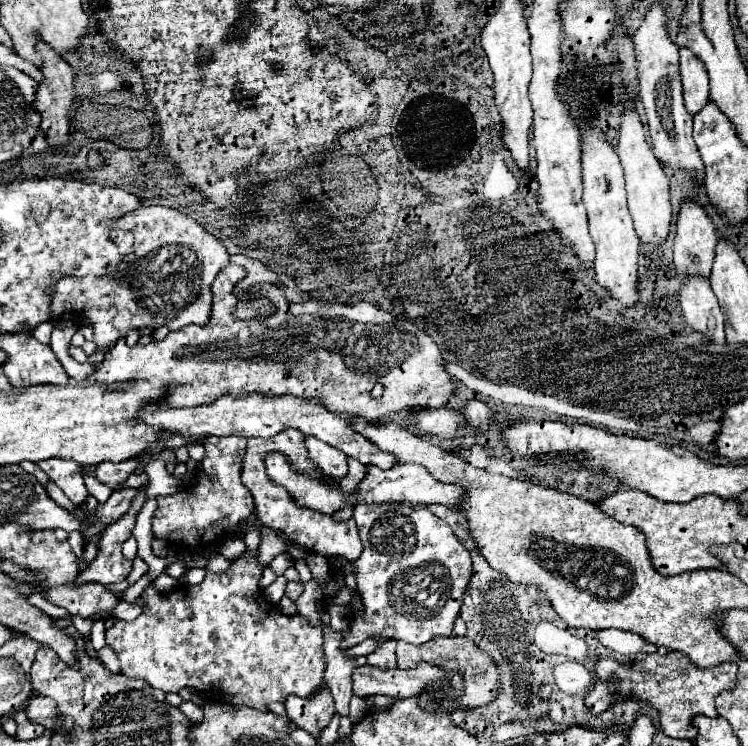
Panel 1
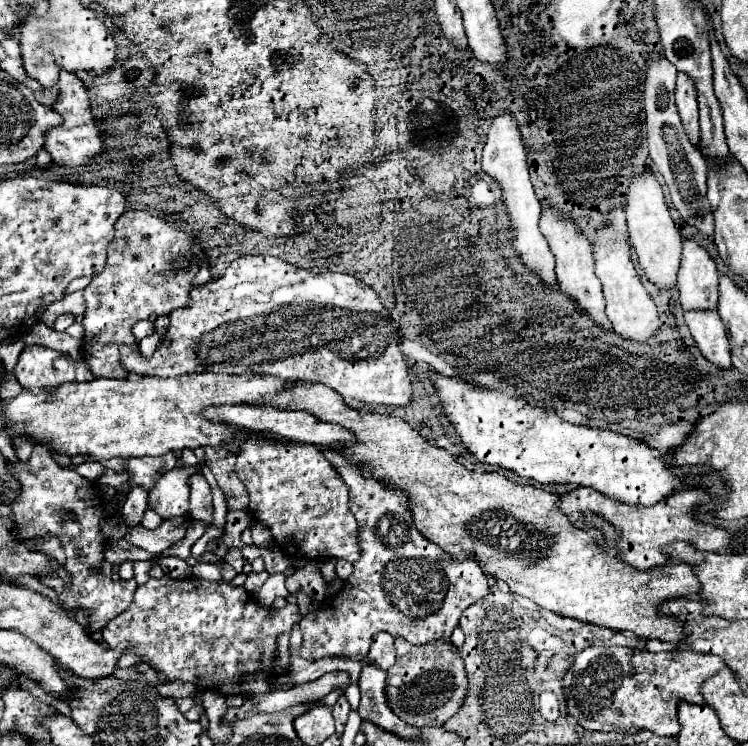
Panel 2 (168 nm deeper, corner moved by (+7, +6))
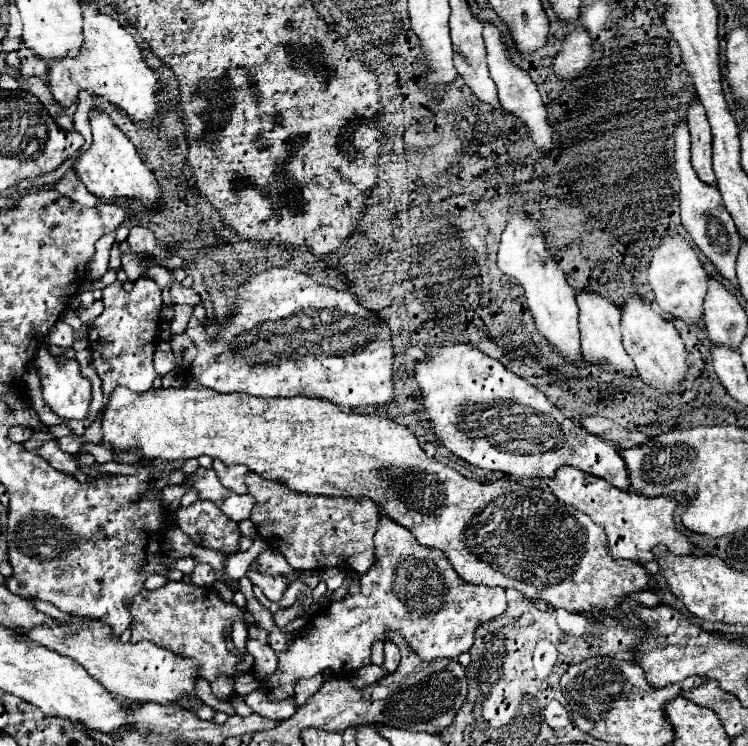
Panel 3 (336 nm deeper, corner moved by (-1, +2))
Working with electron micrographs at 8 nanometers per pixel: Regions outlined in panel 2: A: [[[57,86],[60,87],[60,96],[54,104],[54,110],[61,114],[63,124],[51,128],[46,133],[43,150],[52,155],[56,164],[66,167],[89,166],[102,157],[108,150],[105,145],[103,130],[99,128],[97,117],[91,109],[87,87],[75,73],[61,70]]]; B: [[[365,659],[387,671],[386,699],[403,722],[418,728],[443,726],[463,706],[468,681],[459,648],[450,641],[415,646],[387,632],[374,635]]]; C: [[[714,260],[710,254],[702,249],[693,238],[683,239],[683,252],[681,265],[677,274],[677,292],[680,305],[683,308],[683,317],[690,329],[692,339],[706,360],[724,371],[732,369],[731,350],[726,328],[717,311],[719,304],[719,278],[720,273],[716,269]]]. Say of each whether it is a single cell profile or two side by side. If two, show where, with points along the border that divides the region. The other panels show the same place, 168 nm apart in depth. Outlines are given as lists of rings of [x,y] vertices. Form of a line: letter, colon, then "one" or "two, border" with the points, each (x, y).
A: one
B: two, border (395, 637), (394, 662), (386, 670)
C: two, border (716, 310), (699, 310), (683, 311)

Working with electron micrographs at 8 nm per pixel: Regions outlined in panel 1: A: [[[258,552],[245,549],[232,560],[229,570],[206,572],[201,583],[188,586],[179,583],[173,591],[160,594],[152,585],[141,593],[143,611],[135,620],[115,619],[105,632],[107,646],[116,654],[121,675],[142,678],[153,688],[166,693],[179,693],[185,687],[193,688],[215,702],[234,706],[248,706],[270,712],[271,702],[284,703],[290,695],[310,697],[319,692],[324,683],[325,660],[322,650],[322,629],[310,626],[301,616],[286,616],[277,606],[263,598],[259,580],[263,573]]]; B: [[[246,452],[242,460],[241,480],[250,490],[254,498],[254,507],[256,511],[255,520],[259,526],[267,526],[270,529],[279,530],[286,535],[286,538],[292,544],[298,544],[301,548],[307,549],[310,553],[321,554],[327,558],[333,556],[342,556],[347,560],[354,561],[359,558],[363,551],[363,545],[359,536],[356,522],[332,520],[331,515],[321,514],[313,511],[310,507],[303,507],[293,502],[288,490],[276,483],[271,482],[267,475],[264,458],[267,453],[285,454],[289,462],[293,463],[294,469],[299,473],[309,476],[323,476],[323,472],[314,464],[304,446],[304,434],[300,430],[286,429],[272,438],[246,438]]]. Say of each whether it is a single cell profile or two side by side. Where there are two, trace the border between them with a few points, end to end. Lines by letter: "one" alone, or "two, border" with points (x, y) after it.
A: one
B: one

